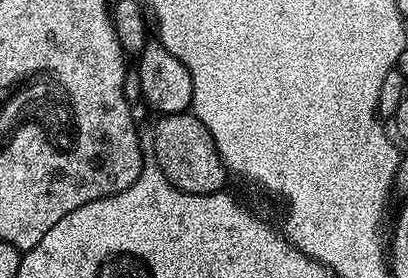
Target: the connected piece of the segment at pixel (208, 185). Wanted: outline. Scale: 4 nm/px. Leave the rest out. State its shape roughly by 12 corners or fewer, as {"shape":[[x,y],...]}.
{"shape":[[192,112],[155,120],[153,160],[175,188],[223,190],[230,177]]}

